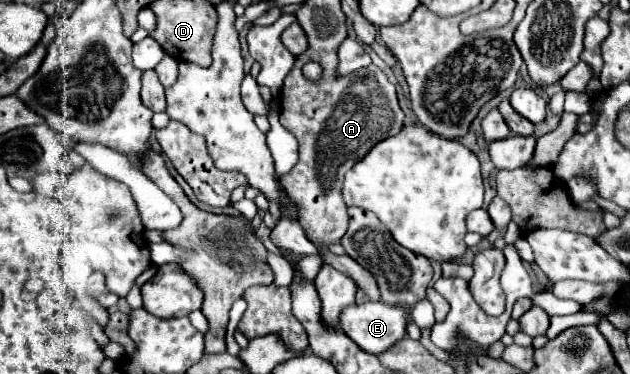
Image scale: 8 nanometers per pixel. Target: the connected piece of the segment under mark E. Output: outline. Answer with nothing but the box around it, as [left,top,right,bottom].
[339,303,407,355]

